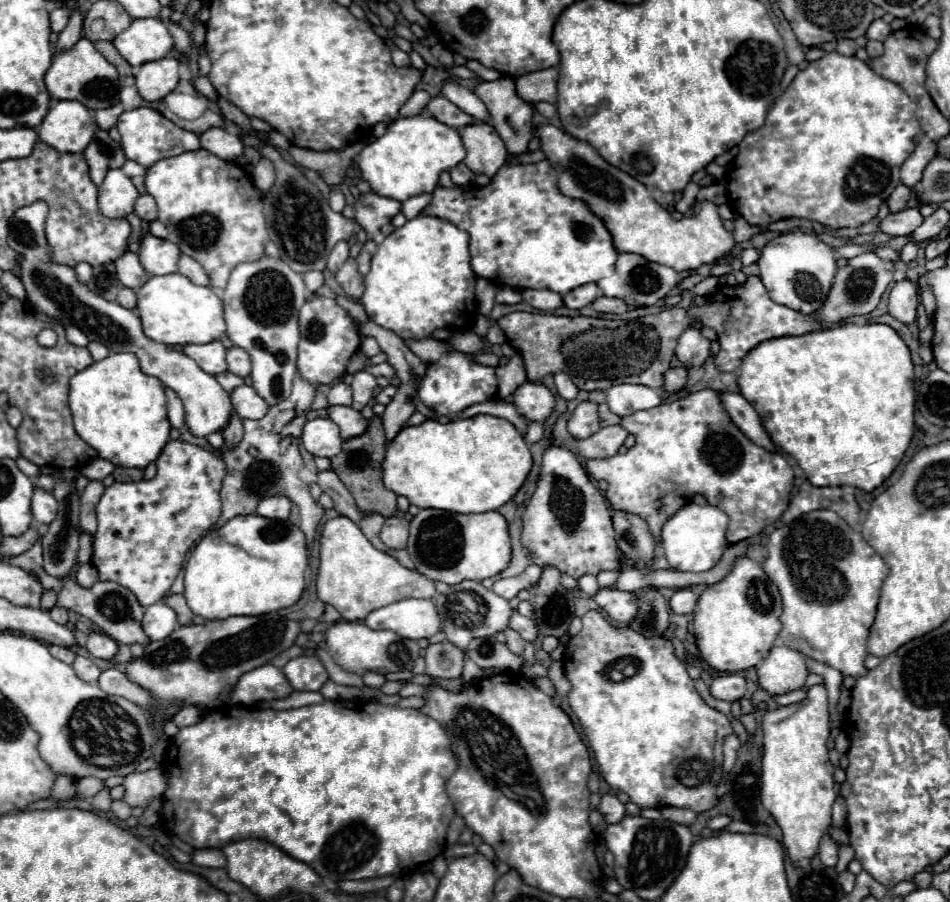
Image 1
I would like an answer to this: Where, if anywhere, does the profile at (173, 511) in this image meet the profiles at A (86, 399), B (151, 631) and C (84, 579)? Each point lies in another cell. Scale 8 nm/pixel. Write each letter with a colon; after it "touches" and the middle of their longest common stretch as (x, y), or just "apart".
A: touches (160, 450)
B: touches (154, 603)
C: touches (95, 570)

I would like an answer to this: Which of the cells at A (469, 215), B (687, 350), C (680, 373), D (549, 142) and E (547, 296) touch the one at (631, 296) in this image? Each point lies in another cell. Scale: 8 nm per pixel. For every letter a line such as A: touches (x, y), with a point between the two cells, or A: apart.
A: touches (614, 270)
B: apart
C: apart
D: touches (656, 262)
E: apart

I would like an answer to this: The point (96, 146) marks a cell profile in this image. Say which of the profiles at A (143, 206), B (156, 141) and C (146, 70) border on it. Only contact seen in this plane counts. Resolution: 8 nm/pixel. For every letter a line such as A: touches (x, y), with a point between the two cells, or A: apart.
A: apart
B: touches (123, 151)
C: apart

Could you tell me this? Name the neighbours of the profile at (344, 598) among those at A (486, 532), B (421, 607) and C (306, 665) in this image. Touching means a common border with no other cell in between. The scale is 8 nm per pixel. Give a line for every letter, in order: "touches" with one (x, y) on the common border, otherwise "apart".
A: touches (427, 577)
B: touches (397, 601)
C: apart

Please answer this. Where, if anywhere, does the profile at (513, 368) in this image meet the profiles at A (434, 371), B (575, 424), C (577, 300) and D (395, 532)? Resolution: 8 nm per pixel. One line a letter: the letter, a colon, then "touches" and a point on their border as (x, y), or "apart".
A: touches (497, 382)
B: apart
C: apart
D: apart

